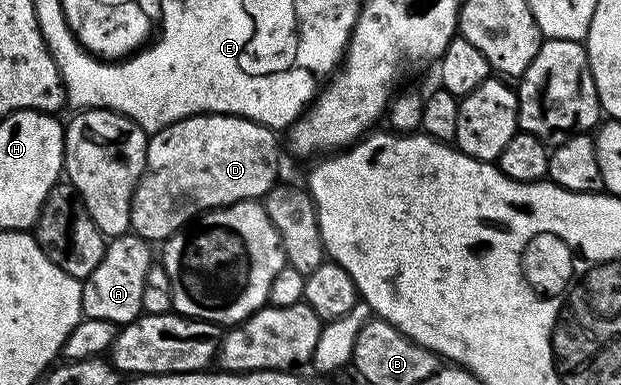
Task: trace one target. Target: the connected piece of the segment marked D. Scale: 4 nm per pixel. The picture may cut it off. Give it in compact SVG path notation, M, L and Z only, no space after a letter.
M204 114L202 116L190 116L184 120L173 122L169 126L165 126L160 132L150 133L147 141L147 161L145 162L145 170L143 177L139 180L139 185L135 187L135 193L131 199L131 227L130 231L136 236L140 236L142 240L148 242L166 242L169 237L180 228L191 223L200 214L212 211L216 208L223 208L226 204L236 204L242 200L259 200L267 195L270 188L275 187L279 176L279 148L281 152L281 140L279 140L274 131L265 126L261 126L252 120L246 120L240 116L221 116L218 114Z

